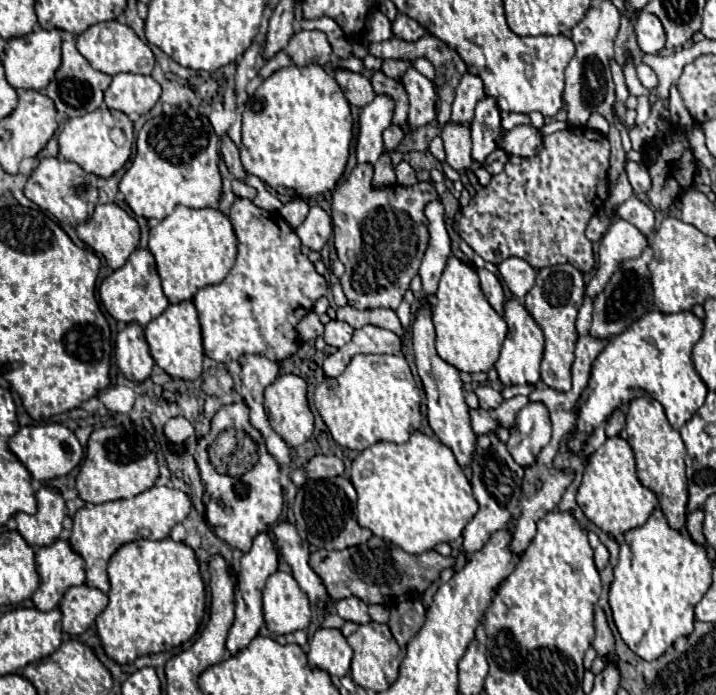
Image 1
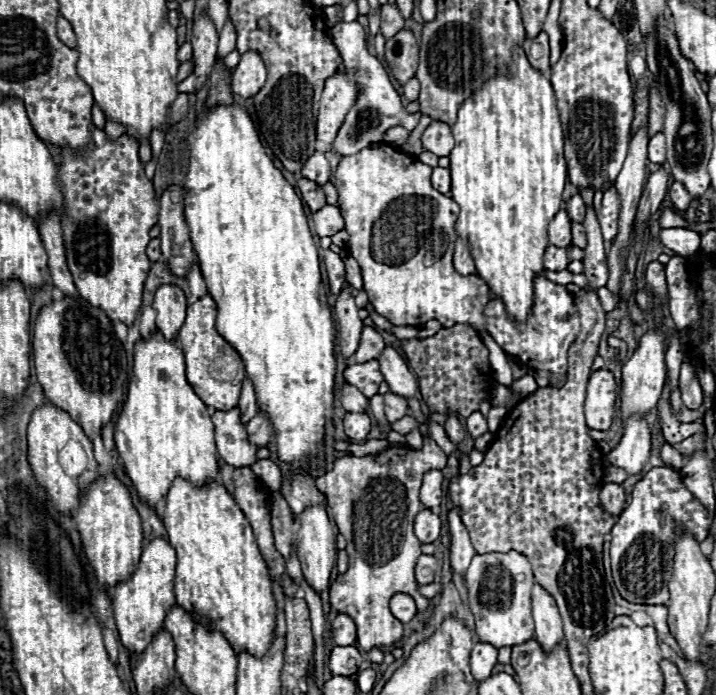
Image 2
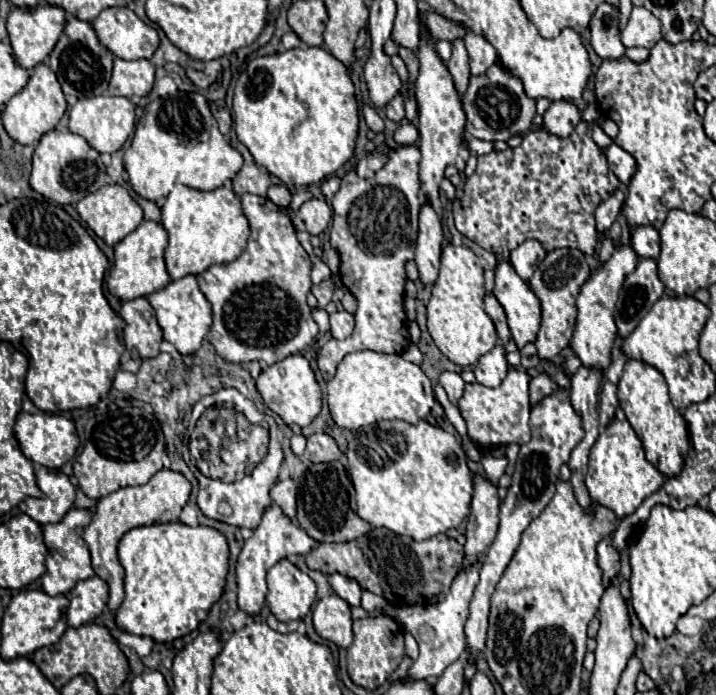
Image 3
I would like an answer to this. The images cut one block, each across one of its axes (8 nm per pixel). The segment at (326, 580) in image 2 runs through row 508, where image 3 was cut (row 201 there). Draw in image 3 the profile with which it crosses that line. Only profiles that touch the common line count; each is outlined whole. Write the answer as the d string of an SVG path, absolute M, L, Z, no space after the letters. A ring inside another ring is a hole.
M310 198L300 206L294 218L296 230L306 230L310 234L322 234L332 220L332 208L324 198Z

